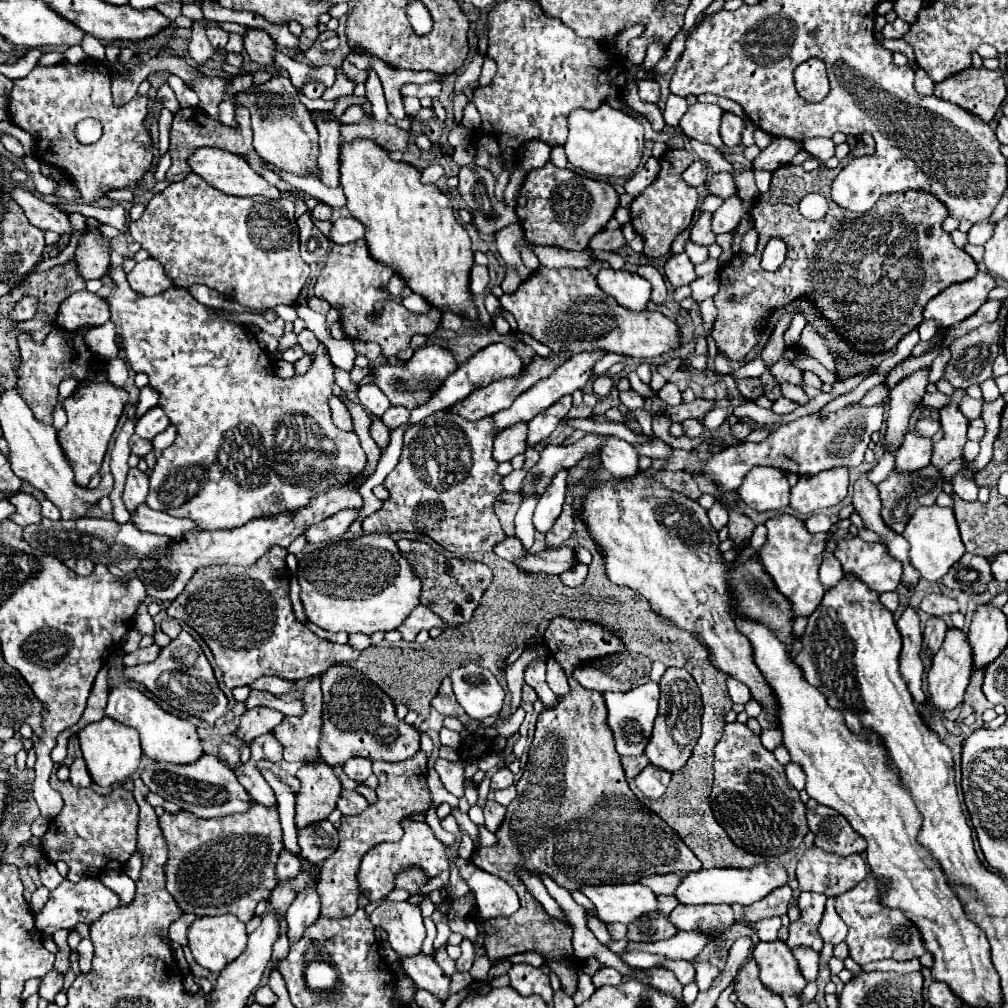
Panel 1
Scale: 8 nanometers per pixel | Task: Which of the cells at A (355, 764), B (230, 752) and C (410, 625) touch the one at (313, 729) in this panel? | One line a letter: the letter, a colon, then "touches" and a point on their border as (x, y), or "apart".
A: apart
B: apart
C: apart

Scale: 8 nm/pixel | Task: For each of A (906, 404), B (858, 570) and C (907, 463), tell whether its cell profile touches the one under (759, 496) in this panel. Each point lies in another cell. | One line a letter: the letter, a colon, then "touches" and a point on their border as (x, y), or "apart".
A: apart
B: apart
C: apart

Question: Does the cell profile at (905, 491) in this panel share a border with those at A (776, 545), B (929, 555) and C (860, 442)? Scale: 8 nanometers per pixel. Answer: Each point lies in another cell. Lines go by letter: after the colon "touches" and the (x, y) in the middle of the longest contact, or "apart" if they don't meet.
A: apart
B: touches (912, 514)
C: apart

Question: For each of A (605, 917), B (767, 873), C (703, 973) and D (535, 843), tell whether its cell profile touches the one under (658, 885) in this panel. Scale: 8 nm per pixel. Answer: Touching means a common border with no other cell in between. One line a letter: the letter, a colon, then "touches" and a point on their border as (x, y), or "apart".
A: touches (648, 888)
B: touches (679, 884)
C: apart
D: touches (662, 874)

